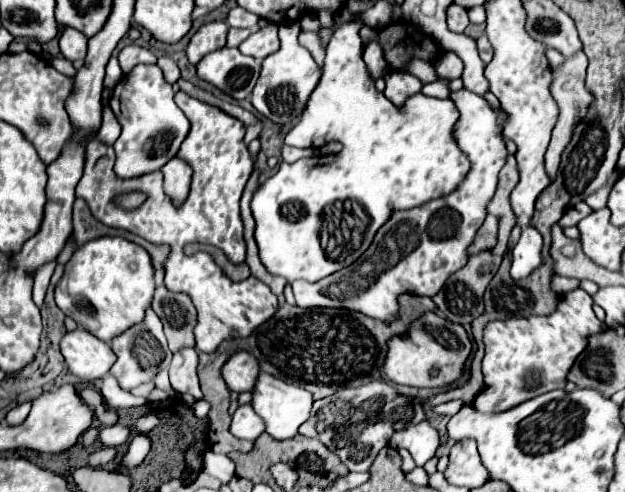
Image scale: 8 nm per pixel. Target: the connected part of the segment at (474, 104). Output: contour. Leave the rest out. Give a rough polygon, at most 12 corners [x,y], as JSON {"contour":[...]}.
{"contour":[[468,89],[460,187],[396,211],[368,251],[296,305],[392,323],[468,263],[504,157],[504,109]]}

